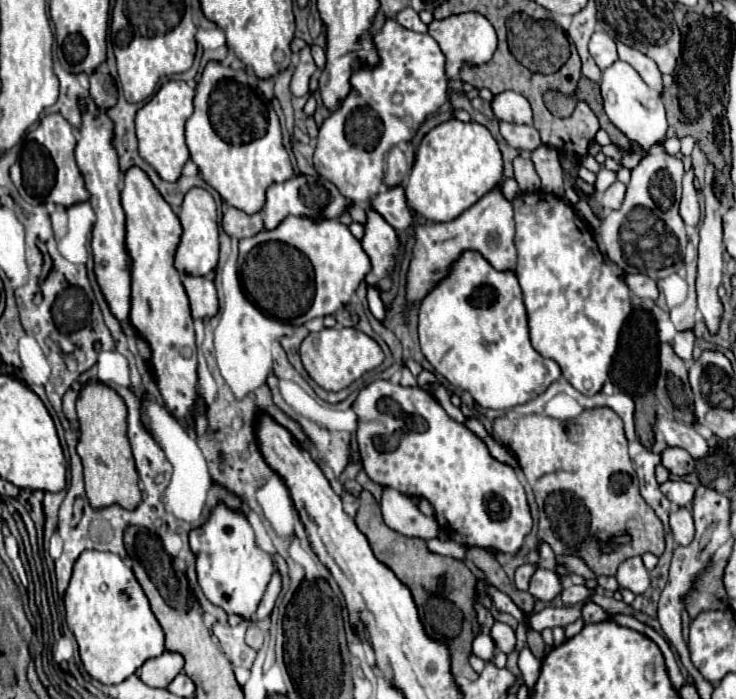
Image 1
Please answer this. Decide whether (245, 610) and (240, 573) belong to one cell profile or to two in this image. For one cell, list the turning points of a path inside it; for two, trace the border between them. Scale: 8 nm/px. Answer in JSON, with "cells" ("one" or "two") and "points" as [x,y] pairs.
{"cells":"one","points":[[240,592]]}

